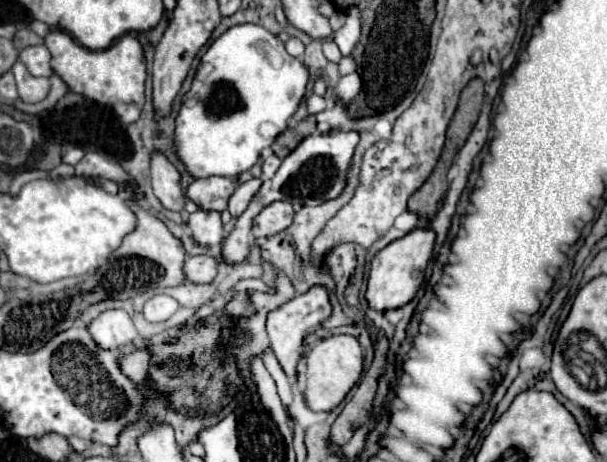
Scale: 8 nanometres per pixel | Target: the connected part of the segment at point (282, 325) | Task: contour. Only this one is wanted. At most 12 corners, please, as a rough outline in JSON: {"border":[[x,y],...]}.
{"border":[[323,286],[267,314],[269,342],[287,376],[303,338],[329,318]]}

